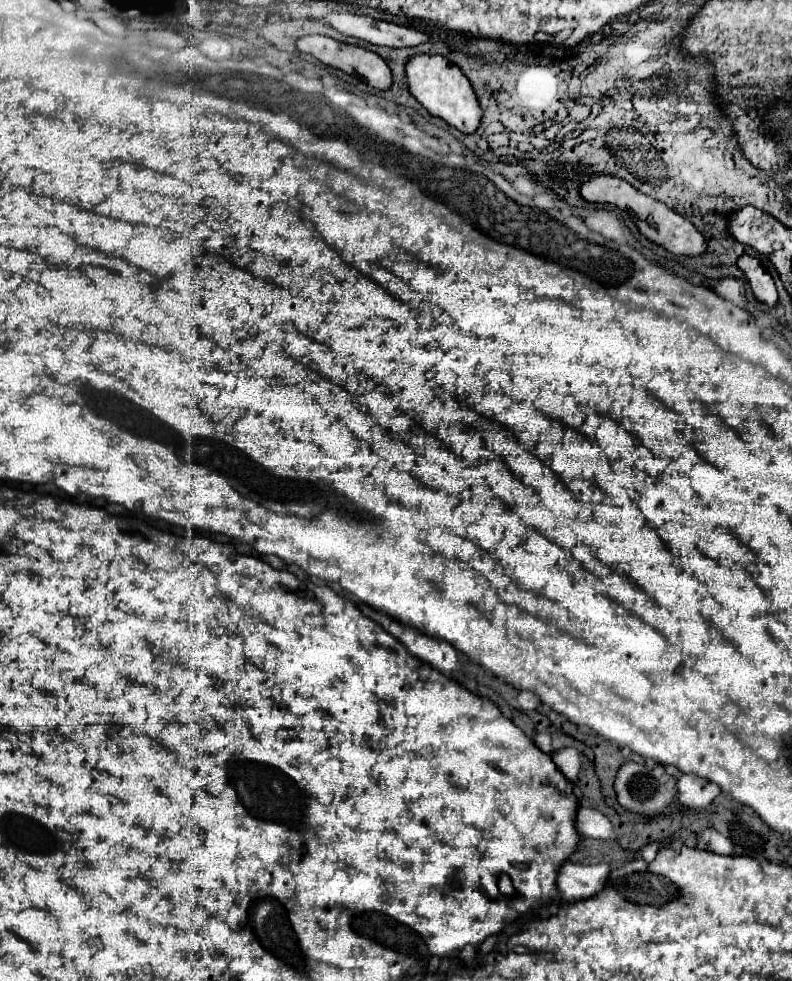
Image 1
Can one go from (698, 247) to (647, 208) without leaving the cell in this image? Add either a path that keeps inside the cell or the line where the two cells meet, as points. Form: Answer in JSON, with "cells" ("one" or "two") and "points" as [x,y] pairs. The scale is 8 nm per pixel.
{"cells":"one","points":[[675,243],[658,216]]}

